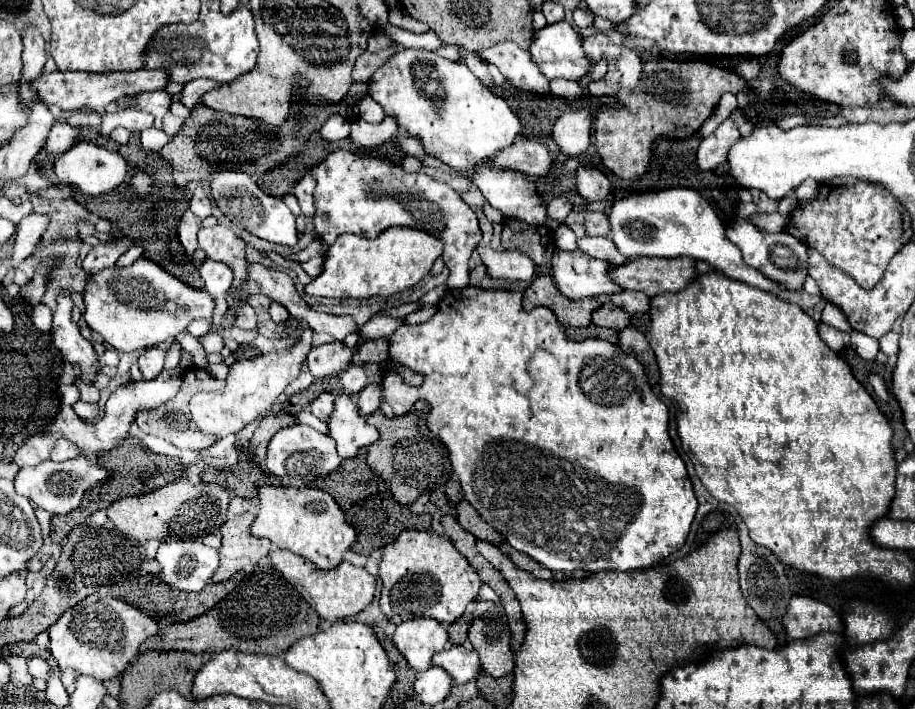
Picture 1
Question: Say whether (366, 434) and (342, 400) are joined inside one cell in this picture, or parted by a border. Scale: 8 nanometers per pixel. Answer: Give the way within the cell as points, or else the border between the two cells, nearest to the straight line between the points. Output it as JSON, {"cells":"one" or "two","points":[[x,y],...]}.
{"cells":"one","points":[[351,418]]}

